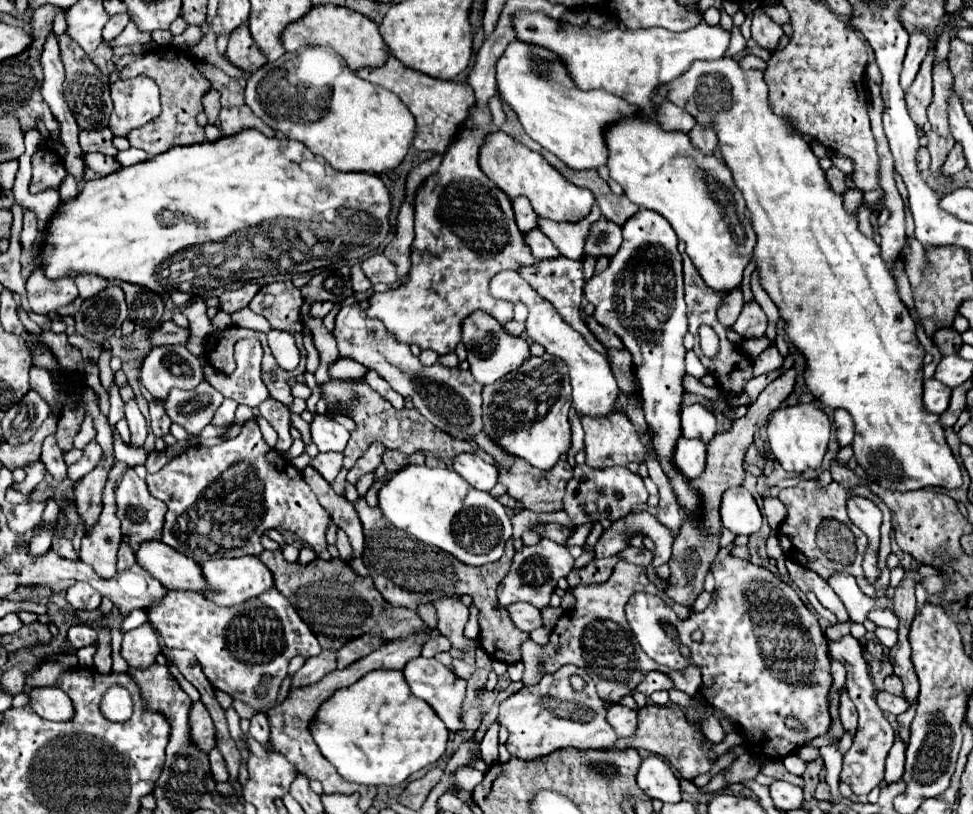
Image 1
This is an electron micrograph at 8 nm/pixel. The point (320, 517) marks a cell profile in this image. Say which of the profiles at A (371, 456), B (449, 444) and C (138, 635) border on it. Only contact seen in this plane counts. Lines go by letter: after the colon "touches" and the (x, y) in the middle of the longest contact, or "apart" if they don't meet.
A: apart
B: apart
C: apart

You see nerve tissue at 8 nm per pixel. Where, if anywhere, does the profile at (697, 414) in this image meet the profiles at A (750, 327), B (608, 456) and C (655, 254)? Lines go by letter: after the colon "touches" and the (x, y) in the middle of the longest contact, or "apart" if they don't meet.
A: apart
B: apart
C: touches (680, 422)

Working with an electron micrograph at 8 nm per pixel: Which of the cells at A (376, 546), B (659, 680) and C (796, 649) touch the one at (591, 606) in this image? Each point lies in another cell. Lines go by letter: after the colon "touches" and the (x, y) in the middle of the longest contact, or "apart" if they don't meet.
A: touches (520, 649)
B: touches (647, 673)
C: touches (633, 632)

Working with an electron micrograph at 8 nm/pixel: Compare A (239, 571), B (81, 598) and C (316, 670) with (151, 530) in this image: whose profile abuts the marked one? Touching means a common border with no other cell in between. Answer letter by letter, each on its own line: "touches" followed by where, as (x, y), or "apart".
A: apart
B: apart
C: apart

